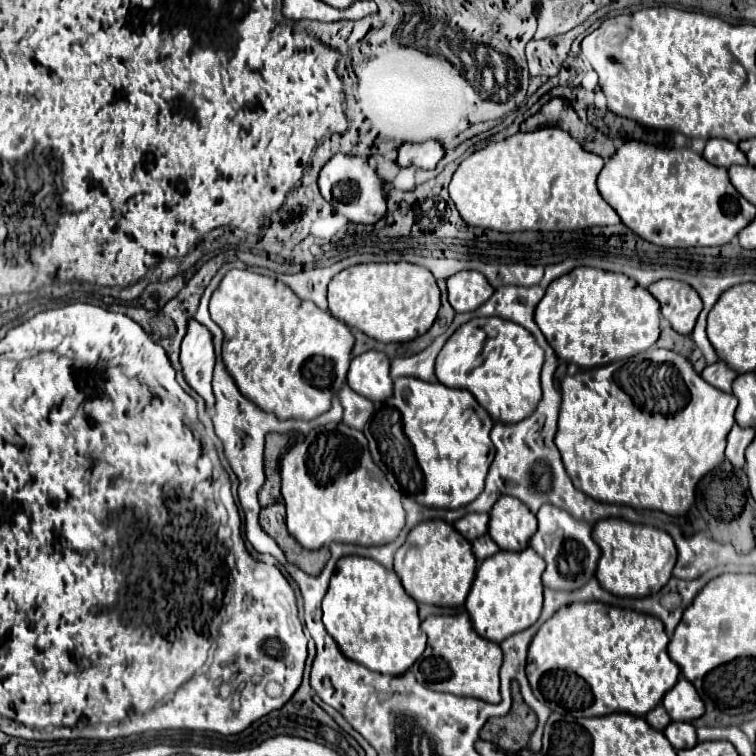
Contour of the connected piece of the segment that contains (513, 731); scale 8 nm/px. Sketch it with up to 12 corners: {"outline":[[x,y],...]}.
{"outline":[[513,683],[513,707],[489,719],[479,737],[507,753],[527,747],[537,717]]}

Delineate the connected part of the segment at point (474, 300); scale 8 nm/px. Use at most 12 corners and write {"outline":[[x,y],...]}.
{"outline":[[479,271],[447,279],[455,313],[481,307],[493,287]]}

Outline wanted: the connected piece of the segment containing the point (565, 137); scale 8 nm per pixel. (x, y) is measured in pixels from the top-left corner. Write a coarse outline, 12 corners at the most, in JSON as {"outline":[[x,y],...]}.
{"outline":[[557,127],[461,161],[449,195],[473,227],[621,223],[603,157]]}

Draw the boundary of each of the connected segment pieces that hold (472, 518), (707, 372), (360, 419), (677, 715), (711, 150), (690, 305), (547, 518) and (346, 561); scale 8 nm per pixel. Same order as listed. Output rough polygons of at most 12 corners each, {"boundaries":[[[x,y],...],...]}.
{"boundaries":[[[467,513],[453,527],[467,541],[487,533],[487,513]],[[717,363],[701,371],[709,385],[731,393],[737,373],[727,363]],[[349,385],[337,393],[343,423],[363,429],[373,403]],[[681,679],[663,699],[673,721],[705,713],[697,689]],[[711,139],[703,157],[715,167],[747,165],[741,149],[727,139]],[[661,279],[649,291],[681,335],[689,335],[701,309],[695,289]],[[549,503],[529,545],[543,585],[583,587],[595,575],[593,527]],[[337,561],[323,623],[347,659],[403,675],[427,635],[393,571]]]}

